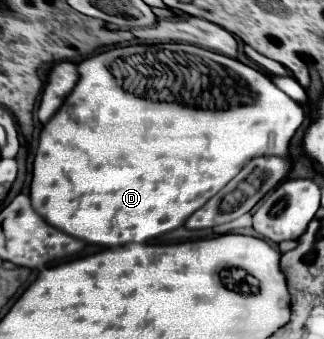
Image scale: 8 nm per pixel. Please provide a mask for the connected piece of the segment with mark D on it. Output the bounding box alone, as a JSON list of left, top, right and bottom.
[30,44,306,246]

